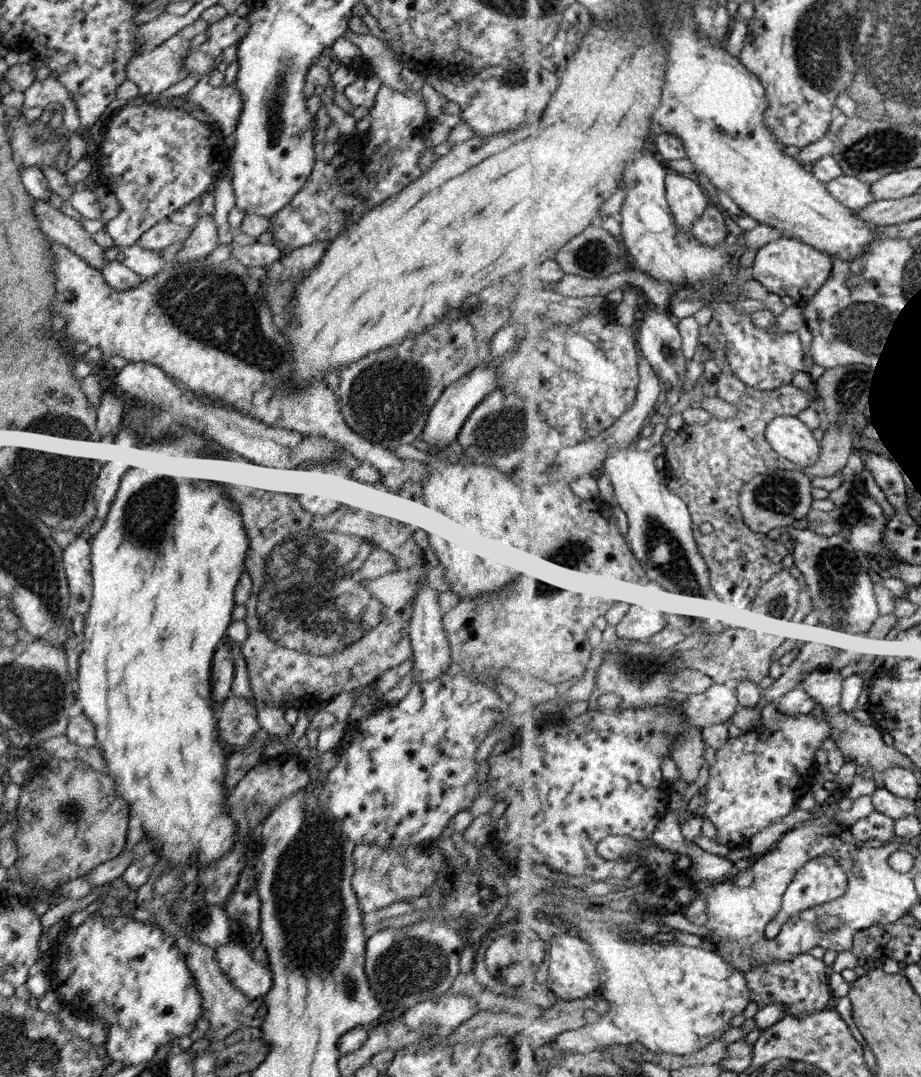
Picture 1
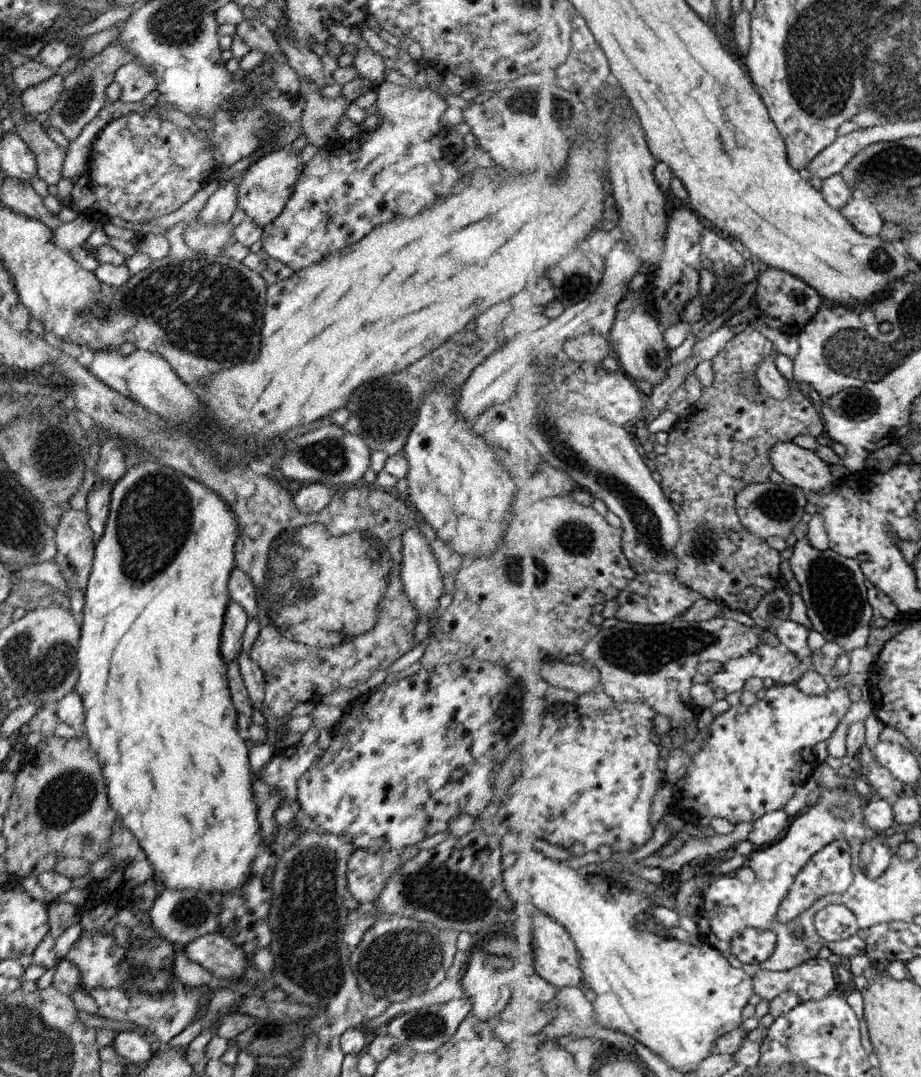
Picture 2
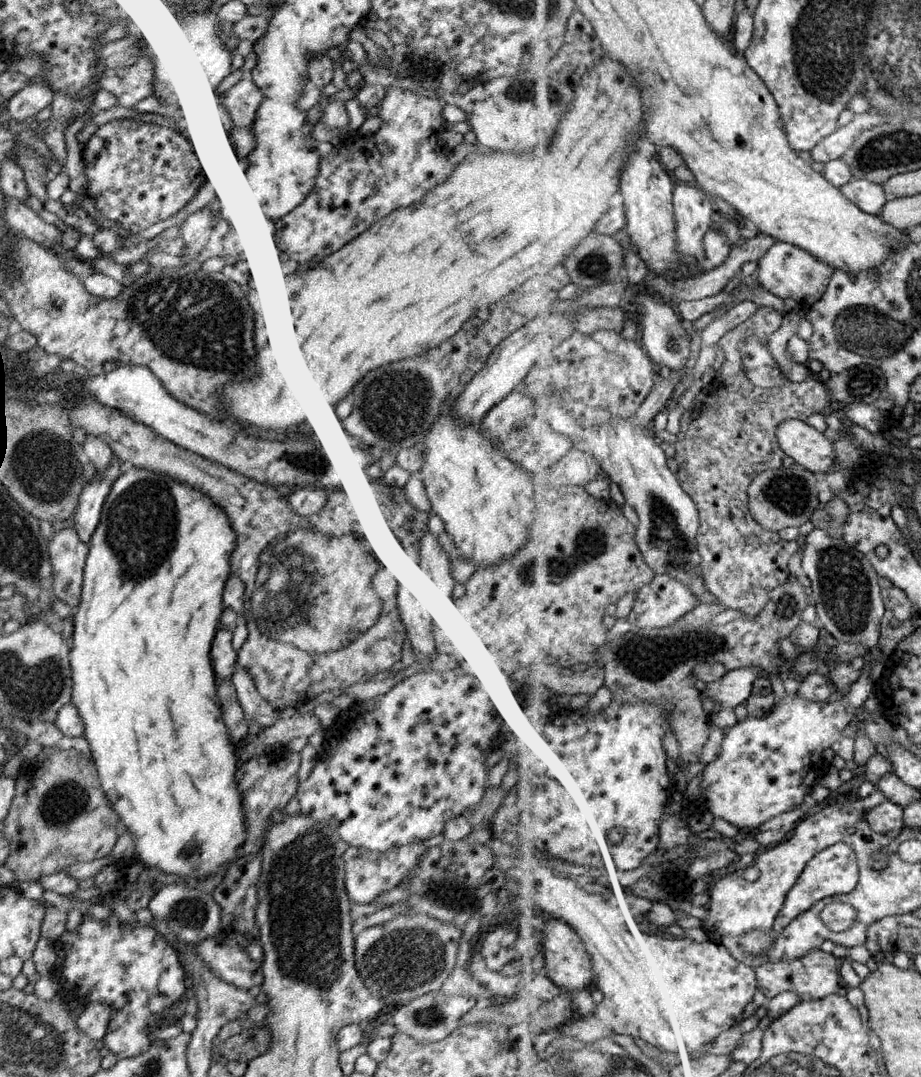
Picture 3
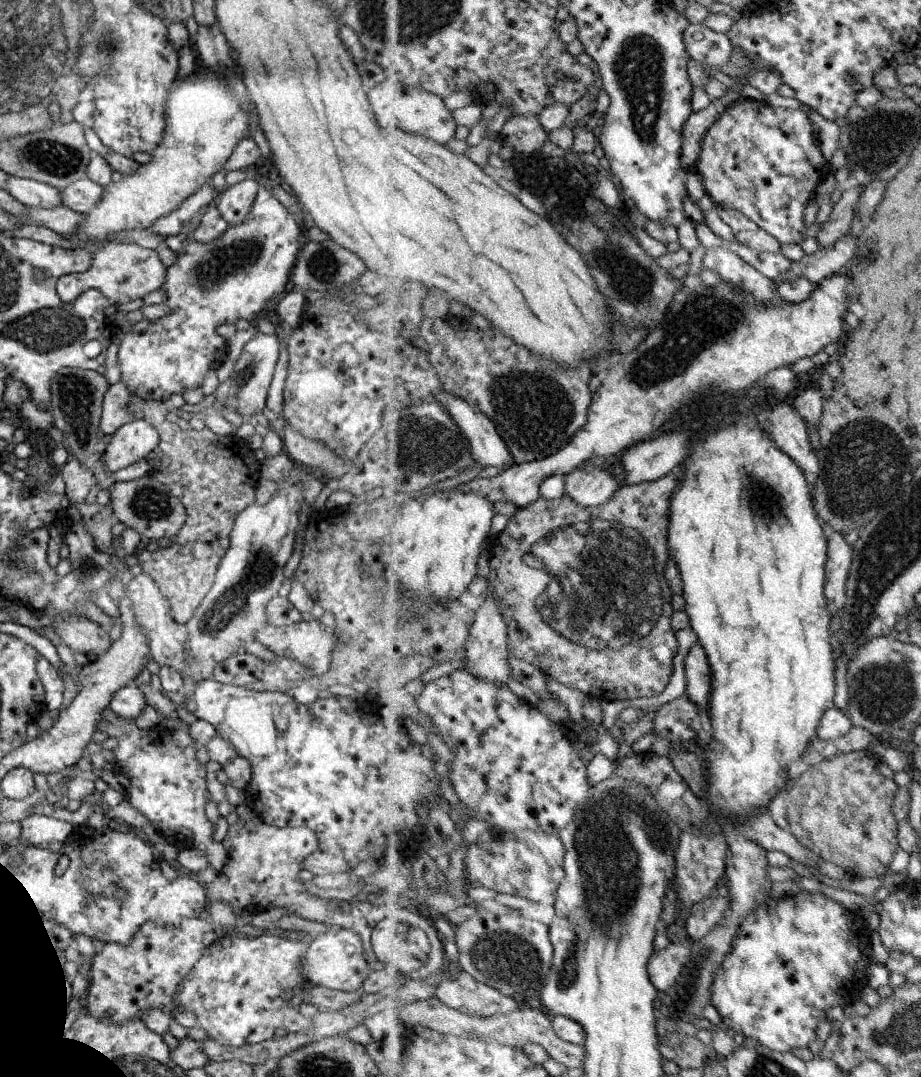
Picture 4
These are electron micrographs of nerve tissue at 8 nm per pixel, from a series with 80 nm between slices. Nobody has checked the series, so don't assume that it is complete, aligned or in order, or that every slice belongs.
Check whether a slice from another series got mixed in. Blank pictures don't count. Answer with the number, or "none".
none

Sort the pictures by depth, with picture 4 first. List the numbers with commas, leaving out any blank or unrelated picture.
4, 1, 3, 2

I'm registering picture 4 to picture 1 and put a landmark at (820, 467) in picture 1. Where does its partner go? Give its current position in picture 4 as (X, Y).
(101, 472)

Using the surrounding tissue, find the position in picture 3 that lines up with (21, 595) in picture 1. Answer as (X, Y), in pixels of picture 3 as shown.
(15, 591)

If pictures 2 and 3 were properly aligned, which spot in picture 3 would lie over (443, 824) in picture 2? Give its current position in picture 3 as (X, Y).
(439, 827)

